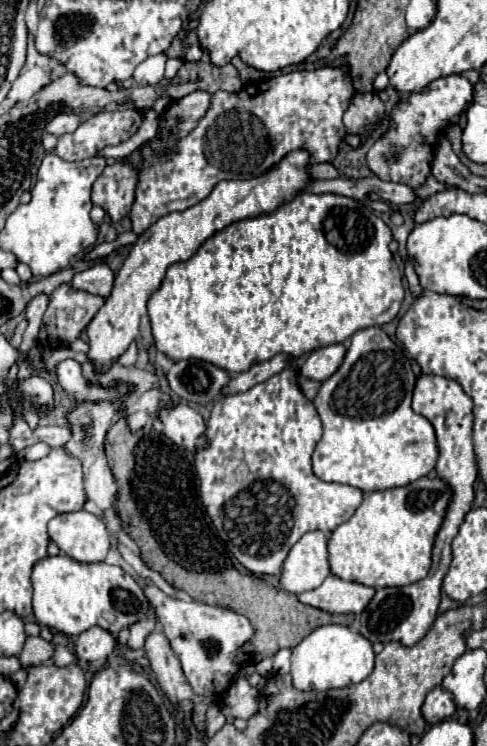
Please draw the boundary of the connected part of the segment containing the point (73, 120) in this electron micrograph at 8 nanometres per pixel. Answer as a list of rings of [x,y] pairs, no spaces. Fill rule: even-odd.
[[[60,114],[48,122],[48,128],[44,128],[44,132],[62,136],[66,132],[74,132],[78,128],[78,124],[80,124],[80,118],[76,114]]]

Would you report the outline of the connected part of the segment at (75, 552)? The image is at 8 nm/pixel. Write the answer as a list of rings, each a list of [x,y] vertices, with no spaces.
[[[86,510],[52,518],[48,534],[64,554],[78,562],[102,562],[110,550],[104,522]]]

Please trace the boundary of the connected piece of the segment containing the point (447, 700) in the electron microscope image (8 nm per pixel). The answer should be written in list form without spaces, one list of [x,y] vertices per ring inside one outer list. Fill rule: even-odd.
[[[434,688],[422,704],[422,716],[428,726],[432,726],[444,718],[450,718],[454,712],[456,712],[456,706],[454,706],[452,696],[448,692],[444,692],[442,688]]]

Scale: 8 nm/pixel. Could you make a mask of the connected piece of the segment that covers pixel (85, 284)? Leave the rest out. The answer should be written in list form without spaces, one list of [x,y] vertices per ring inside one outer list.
[[[94,264],[86,268],[84,272],[76,272],[76,276],[70,280],[70,284],[76,290],[84,290],[90,294],[110,296],[112,284],[114,284],[114,272],[106,264]]]

